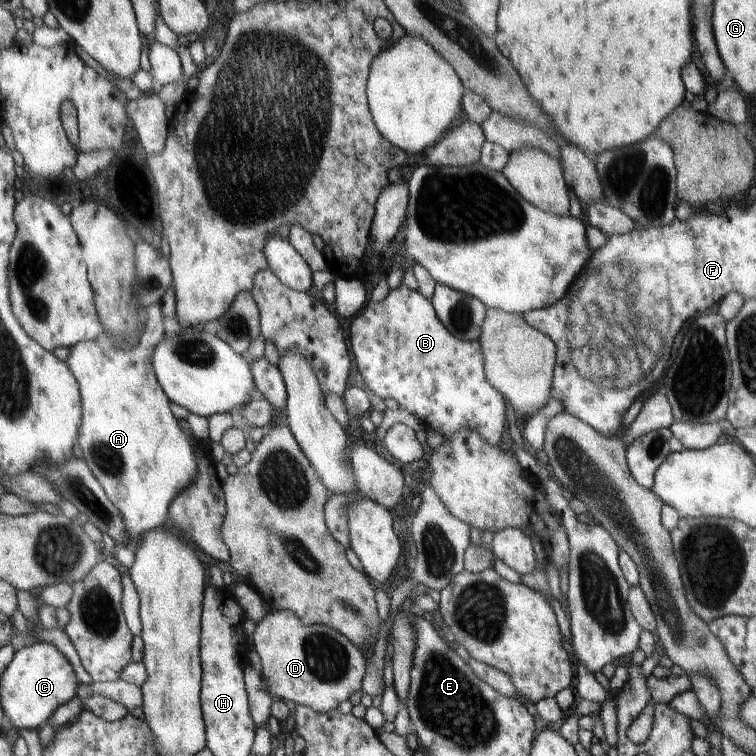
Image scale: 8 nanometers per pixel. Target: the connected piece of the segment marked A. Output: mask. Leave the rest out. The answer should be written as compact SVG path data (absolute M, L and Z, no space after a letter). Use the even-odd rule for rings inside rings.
M150 304L144 308L144 330L136 348L103 350L96 341L84 341L70 347L70 355L66 366L72 372L79 386L82 403L82 418L78 428L78 446L82 449L82 459L90 467L92 474L104 489L108 500L120 512L122 524L128 532L126 544L114 545L114 561L123 571L134 564L134 553L137 550L140 536L156 526L168 521L168 507L171 500L182 488L194 482L198 461L196 452L188 434L180 428L178 419L171 411L171 400L162 390L154 368L152 368L152 352L164 340L164 315L162 304Z

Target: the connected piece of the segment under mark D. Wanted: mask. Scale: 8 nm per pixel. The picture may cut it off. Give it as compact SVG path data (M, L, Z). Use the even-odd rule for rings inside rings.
M275 609L256 625L252 640L273 698L324 713L361 691L366 666L364 653L333 628L305 625L294 612Z

